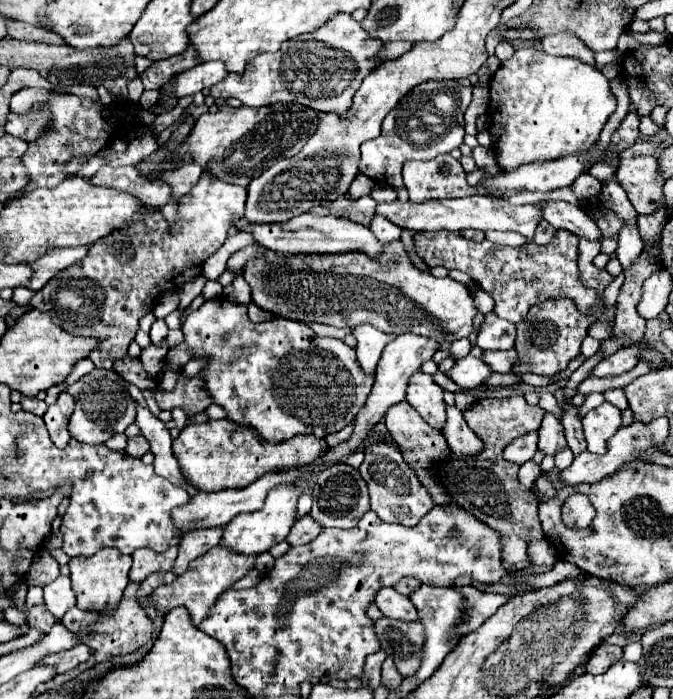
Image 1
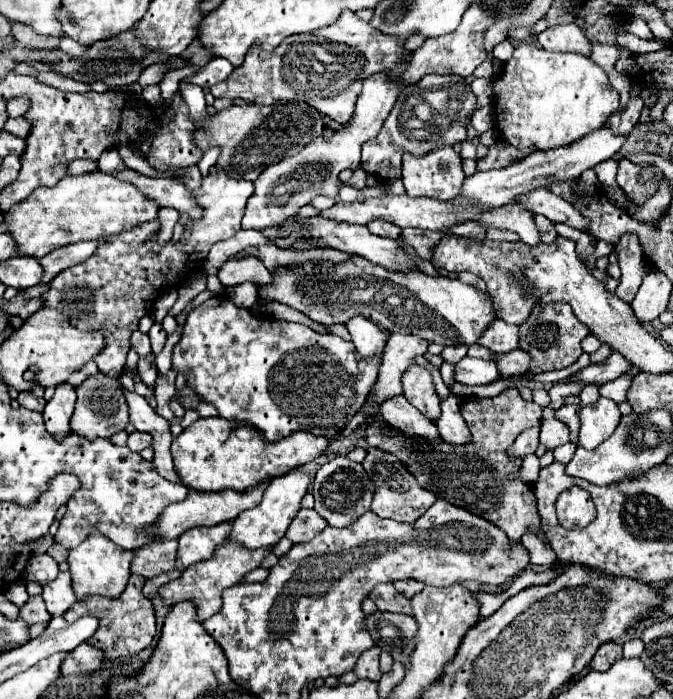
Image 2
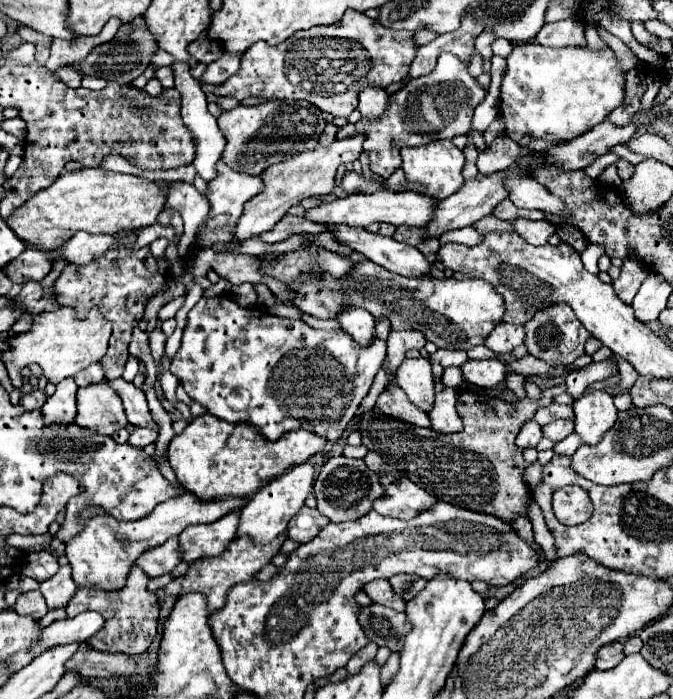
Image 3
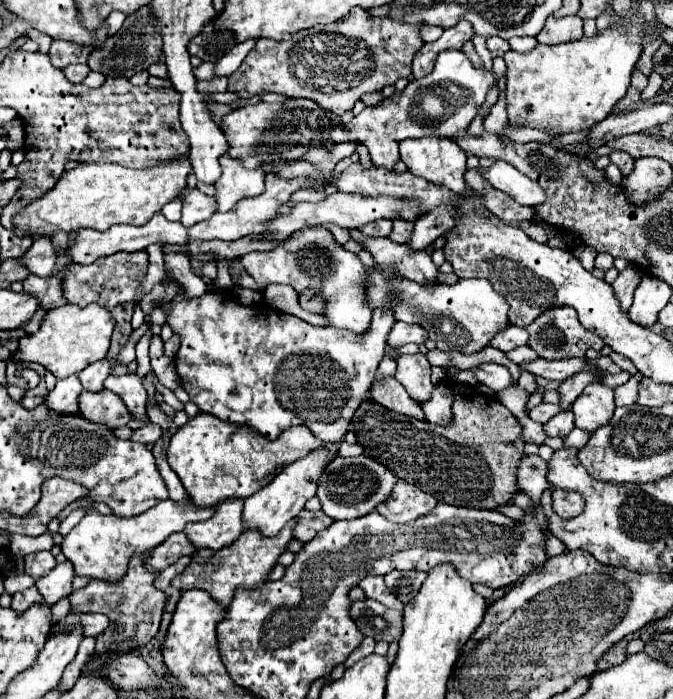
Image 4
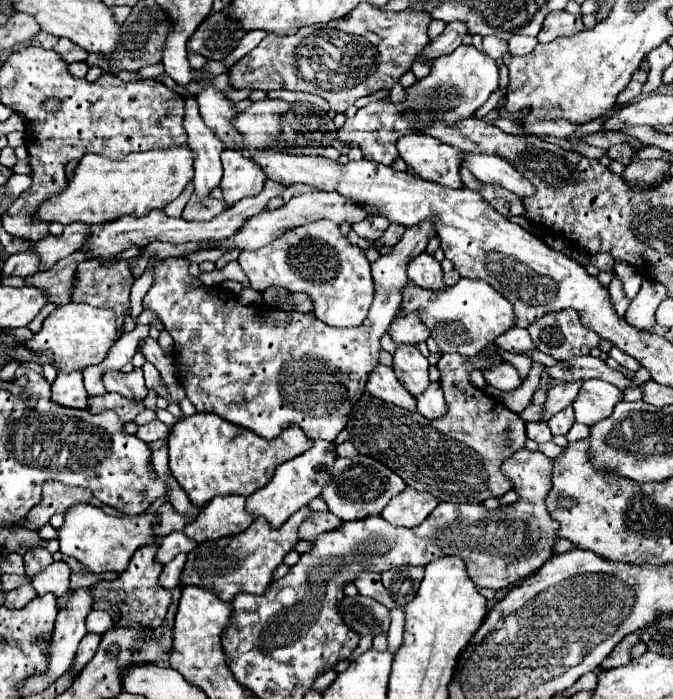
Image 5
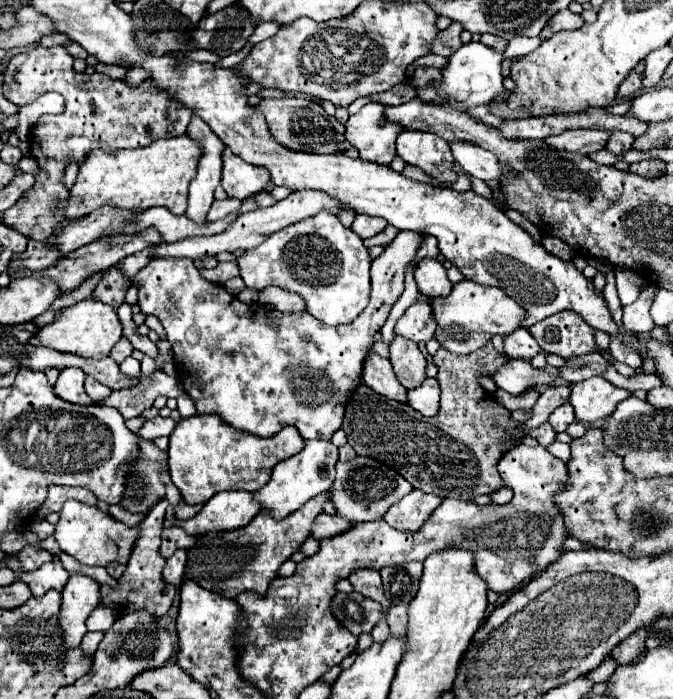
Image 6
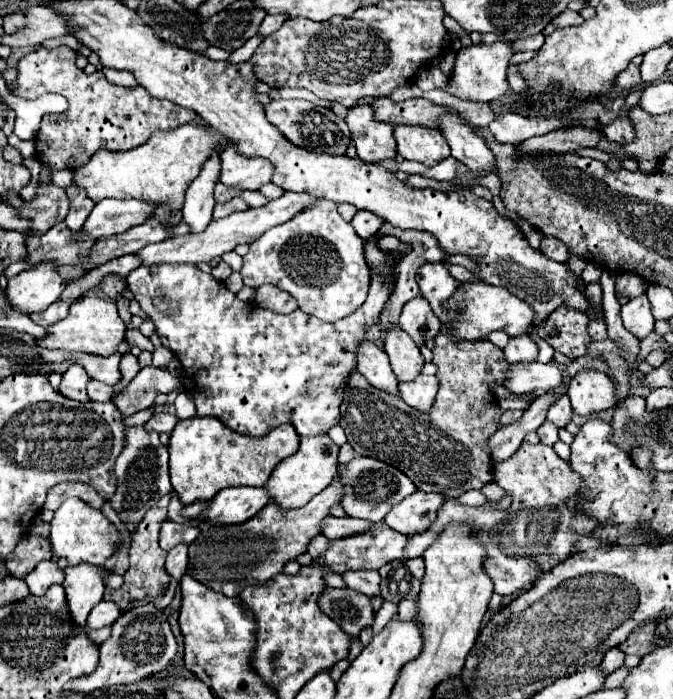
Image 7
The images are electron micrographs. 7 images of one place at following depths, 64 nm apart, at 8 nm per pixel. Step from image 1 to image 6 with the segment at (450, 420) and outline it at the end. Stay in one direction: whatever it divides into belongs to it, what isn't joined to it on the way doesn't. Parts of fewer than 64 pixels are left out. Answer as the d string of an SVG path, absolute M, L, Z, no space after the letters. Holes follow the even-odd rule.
M426 378L418 388L408 390L408 406L418 410L422 416L436 416L440 400L440 386L436 378Z

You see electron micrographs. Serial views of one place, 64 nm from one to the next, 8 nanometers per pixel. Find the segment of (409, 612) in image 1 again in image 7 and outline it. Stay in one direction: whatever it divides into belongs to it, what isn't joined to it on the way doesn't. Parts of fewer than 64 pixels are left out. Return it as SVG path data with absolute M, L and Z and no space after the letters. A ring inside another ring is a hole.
M348 570L340 574L348 588L362 592L366 596L380 594L380 574L376 570Z

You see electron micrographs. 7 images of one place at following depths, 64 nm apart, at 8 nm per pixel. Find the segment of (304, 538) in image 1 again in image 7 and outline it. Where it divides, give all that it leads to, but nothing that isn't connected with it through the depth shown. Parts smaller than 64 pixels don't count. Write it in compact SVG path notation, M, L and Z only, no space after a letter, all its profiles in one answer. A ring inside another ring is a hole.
M328 516L328 520L324 522L324 536L328 540L340 540L346 536L354 536L354 534L362 534L366 530L370 530L374 526L374 522L370 520L360 520L360 518L334 518Z

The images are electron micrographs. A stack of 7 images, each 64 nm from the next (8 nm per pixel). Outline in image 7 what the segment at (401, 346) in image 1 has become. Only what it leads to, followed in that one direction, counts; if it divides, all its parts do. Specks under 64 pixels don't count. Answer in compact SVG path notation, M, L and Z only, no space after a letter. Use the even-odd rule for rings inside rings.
M416 296L404 304L398 324L416 342L416 346L424 346L424 342L432 340L442 328L442 322L436 318L424 296Z

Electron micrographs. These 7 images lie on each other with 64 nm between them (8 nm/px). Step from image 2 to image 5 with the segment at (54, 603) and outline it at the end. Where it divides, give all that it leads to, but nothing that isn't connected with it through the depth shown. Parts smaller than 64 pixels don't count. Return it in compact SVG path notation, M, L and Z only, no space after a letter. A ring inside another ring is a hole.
M52 562L38 576L34 576L30 584L38 592L38 596L44 596L48 592L56 596L64 596L70 588L70 568L64 562Z

